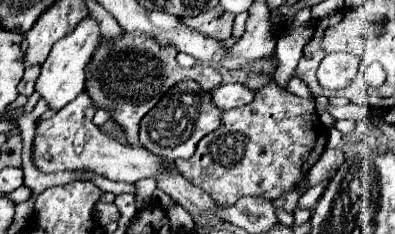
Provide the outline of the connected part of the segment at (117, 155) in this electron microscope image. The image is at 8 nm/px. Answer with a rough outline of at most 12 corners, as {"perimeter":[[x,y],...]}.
{"perimeter":[[82,92],[36,128],[42,172],[138,182],[172,160],[110,140]]}

